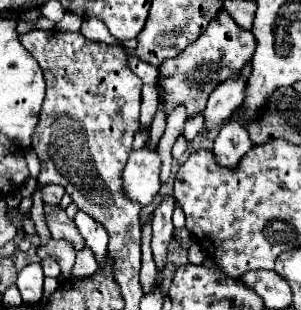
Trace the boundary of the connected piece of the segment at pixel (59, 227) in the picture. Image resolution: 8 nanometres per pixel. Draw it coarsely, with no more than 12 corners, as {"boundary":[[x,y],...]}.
{"boundary":[[62,209],[46,213],[54,239],[74,243],[76,251],[84,247],[74,221]]}

